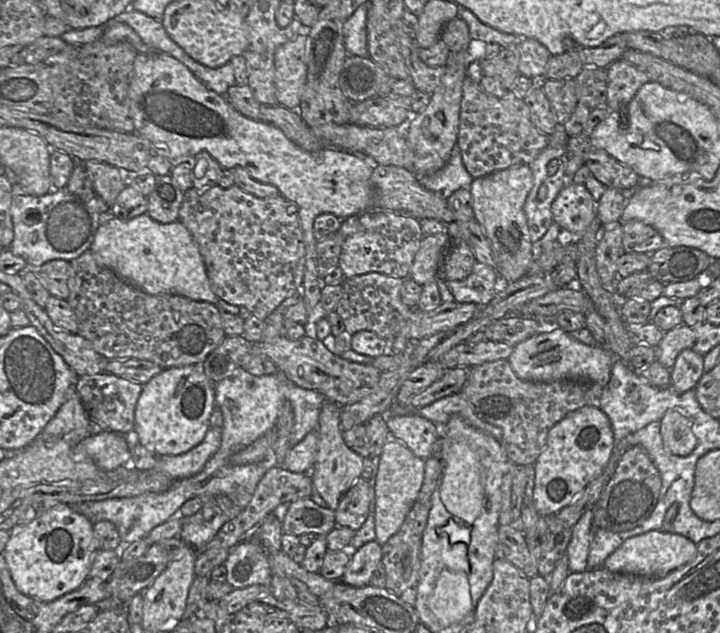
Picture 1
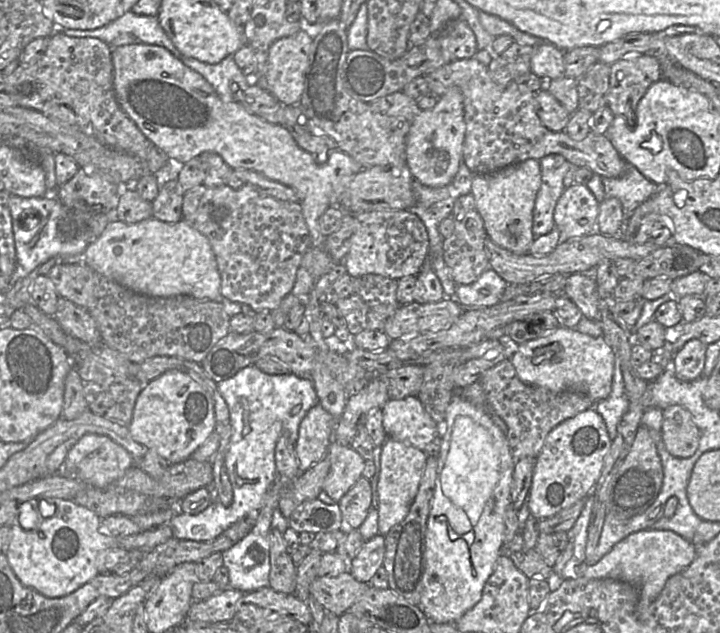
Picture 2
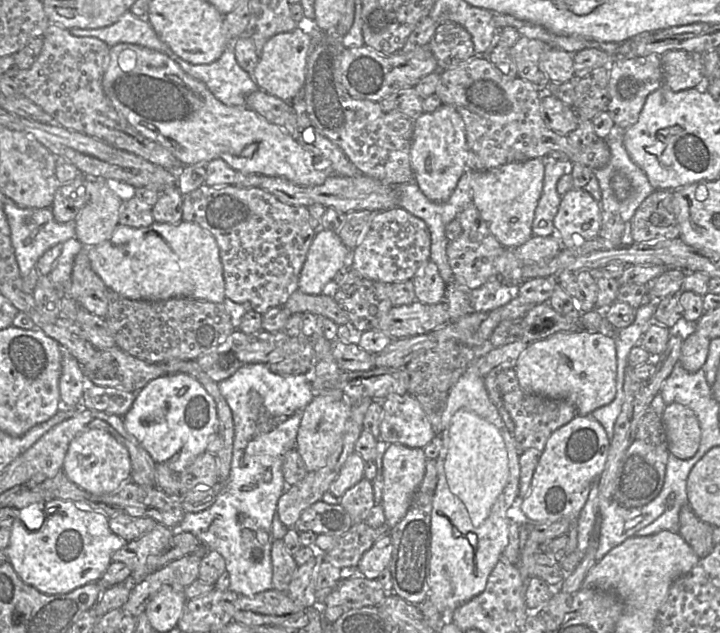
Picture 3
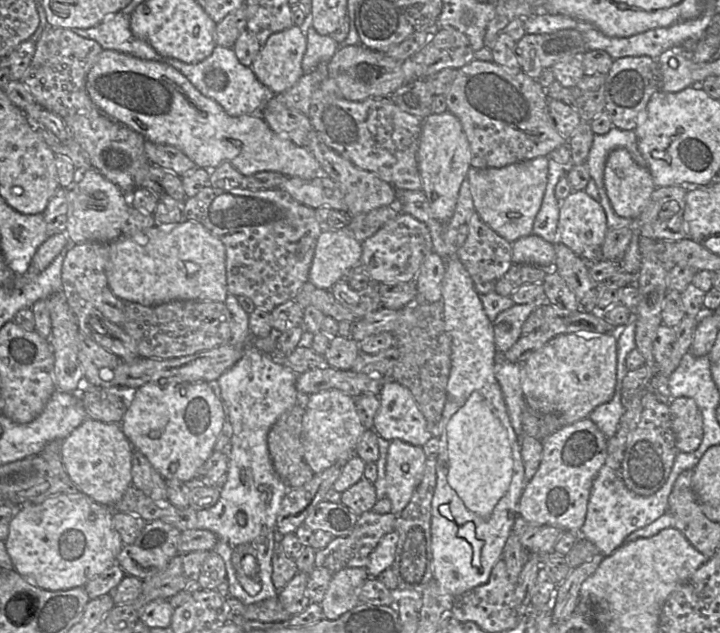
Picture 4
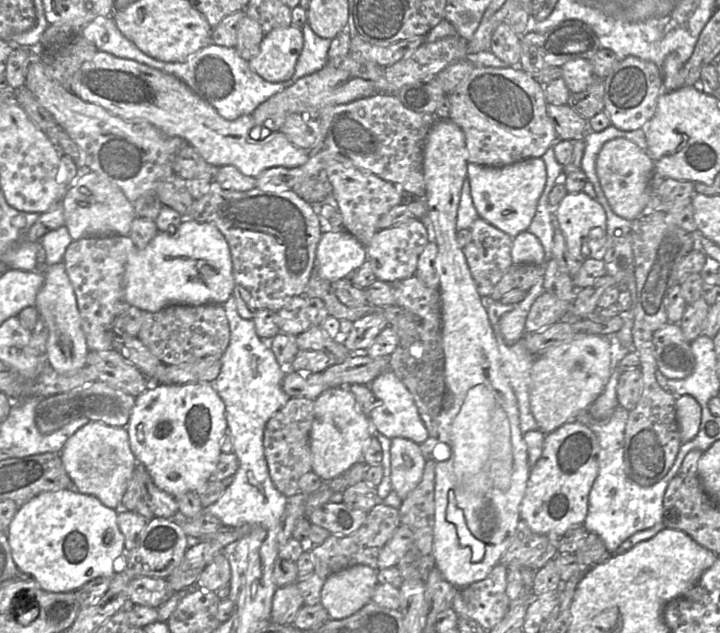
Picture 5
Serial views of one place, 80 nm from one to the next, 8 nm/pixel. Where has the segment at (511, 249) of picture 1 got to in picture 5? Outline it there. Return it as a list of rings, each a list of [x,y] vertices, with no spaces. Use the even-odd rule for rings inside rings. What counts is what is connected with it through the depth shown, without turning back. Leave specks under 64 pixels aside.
[[[528,158],[504,166],[469,162],[467,178],[479,217],[514,238],[520,232],[527,231],[531,224],[546,184],[547,172],[542,158]]]

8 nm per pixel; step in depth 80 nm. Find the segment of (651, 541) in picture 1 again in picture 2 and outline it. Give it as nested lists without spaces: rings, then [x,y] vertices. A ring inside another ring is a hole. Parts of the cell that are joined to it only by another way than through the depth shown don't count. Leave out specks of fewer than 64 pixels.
[[[644,529],[630,534],[617,543],[597,563],[586,568],[583,576],[589,579],[612,578],[628,582],[638,589],[638,613],[658,598],[667,580],[686,569],[696,557],[696,547],[673,531]]]

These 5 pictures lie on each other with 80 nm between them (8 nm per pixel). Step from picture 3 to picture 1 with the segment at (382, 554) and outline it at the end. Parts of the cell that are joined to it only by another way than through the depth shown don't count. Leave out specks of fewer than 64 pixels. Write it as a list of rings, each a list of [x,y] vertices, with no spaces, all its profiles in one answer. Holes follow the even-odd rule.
[[[376,540],[351,550],[351,558],[340,581],[352,587],[369,585],[371,576],[382,560],[382,545]]]

